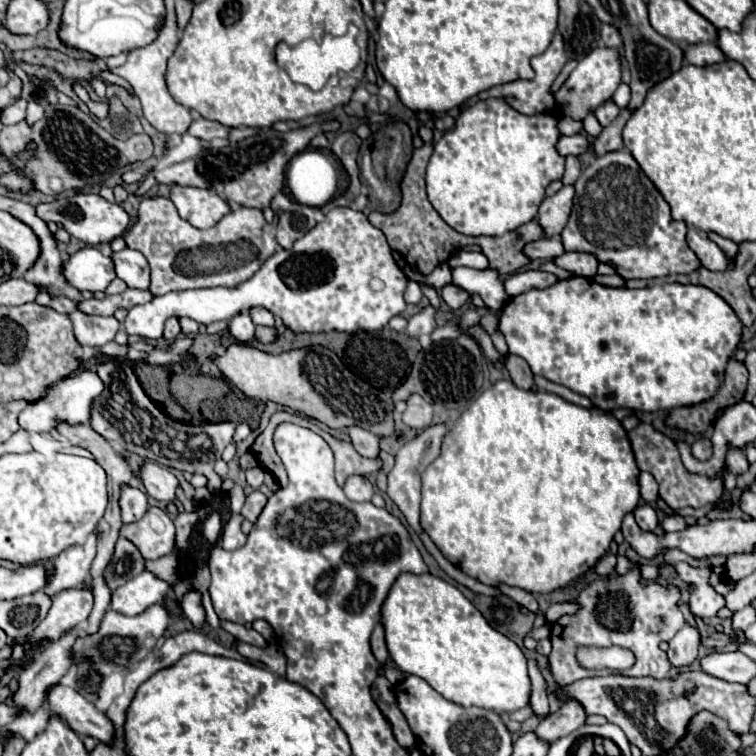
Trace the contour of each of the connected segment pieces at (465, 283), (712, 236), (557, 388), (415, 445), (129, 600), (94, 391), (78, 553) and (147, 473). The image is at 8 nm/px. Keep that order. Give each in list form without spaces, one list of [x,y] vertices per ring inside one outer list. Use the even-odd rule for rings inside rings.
[[[452,267],[452,283],[470,295],[480,295],[488,309],[500,309],[510,297],[504,293],[502,279],[492,269],[476,271],[470,267]]]
[[[714,232],[708,233],[708,237],[710,240],[714,241],[724,251],[724,253],[726,253],[726,255],[734,261],[735,264],[738,253],[738,245]]]
[[[534,375],[534,385],[541,391],[547,391],[556,394],[566,401],[580,405],[582,407],[592,408],[594,406],[590,399],[588,399],[587,397],[578,395],[570,389],[562,385],[553,383],[542,376]]]
[[[438,423],[438,425],[430,425],[428,429],[418,433],[398,451],[396,465],[388,475],[388,491],[386,491],[388,497],[398,505],[398,509],[404,513],[410,527],[418,533],[422,531],[422,527],[420,527],[420,477],[422,477],[424,469],[440,457],[442,443],[444,443],[444,437],[448,435],[448,431],[450,431],[450,427],[446,423]]]
[[[142,571],[140,575],[136,575],[136,579],[130,579],[128,583],[112,591],[110,607],[122,615],[138,615],[146,607],[162,603],[168,589],[170,585],[166,581],[160,581],[152,573]]]
[[[82,371],[76,377],[68,377],[68,379],[60,381],[56,387],[52,387],[52,391],[48,391],[48,397],[46,399],[40,399],[36,403],[28,403],[28,407],[18,417],[18,425],[24,431],[48,433],[48,431],[54,429],[56,419],[64,419],[66,423],[86,423],[88,421],[88,415],[90,415],[92,399],[96,395],[100,395],[102,387],[104,385],[100,383],[100,377],[94,371]]]
[[[92,533],[84,545],[62,551],[56,559],[46,563],[46,585],[44,593],[54,597],[64,589],[80,587],[90,575],[90,565],[96,555],[96,535]]]
[[[144,461],[142,465],[138,465],[136,477],[142,481],[146,493],[158,501],[170,503],[176,501],[176,487],[178,487],[178,479],[164,467],[160,467],[158,463],[152,461]]]

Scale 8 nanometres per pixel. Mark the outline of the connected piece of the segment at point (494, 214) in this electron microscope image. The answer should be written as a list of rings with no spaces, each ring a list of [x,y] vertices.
[[[502,99],[478,101],[464,109],[454,129],[434,145],[426,171],[428,201],[440,217],[464,235],[500,237],[532,221],[546,187],[562,179],[564,157],[556,151],[558,115],[520,115]]]

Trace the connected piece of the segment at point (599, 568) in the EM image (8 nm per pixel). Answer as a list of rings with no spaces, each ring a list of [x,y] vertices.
[[[604,555],[598,563],[596,563],[596,573],[606,577],[610,573],[616,571],[616,555]]]

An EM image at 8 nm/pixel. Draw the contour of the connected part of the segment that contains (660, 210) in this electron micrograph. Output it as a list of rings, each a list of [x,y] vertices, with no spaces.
[[[626,149],[596,157],[574,183],[574,189],[574,209],[568,225],[562,231],[562,245],[566,251],[592,253],[600,263],[614,267],[624,279],[656,279],[676,273],[692,273],[702,265],[686,243],[686,223],[672,219],[670,205]]]

